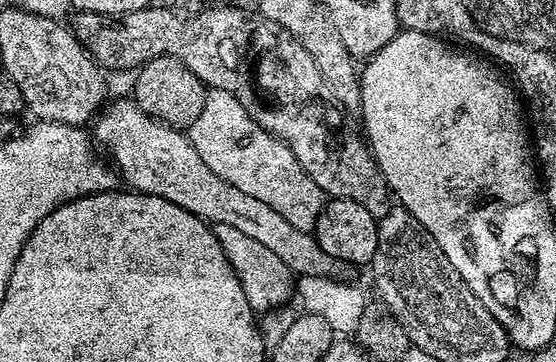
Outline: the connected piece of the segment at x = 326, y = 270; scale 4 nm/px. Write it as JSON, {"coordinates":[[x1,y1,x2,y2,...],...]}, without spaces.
{"coordinates":[[133,99,111,100,97,114,93,122,92,137,99,146,106,148,105,156,111,157,113,168,127,181,135,193,156,195,184,207,192,215,211,226,223,225,241,231,248,239,256,239,260,247,268,247,298,277,333,277,341,274,343,262,337,261,320,247,313,232,292,227,278,211,268,207,253,195,224,183,204,159,200,159,196,147,181,129,173,129,162,121,153,121]]}

